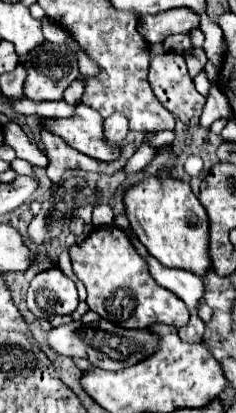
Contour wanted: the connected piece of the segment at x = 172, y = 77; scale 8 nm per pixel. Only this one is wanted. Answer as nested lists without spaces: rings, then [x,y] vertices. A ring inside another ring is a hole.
[[[166,52],[162,56],[154,56],[150,60],[150,72],[148,72],[148,82],[156,94],[156,98],[160,100],[160,104],[170,110],[178,120],[182,120],[184,124],[188,126],[196,126],[200,122],[200,116],[202,116],[202,110],[204,110],[204,104],[206,104],[206,96],[202,96],[196,88],[194,88],[194,82],[188,74],[188,68],[186,68],[186,60],[184,60],[184,54],[178,54],[178,52]]]

